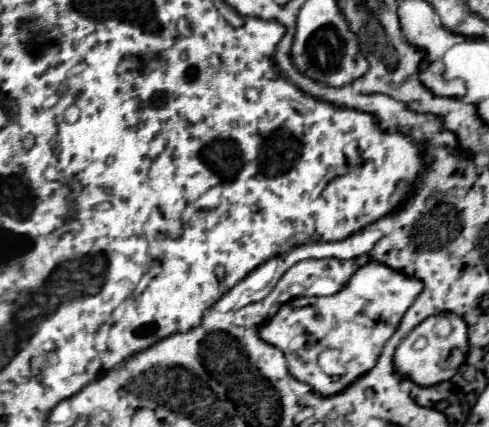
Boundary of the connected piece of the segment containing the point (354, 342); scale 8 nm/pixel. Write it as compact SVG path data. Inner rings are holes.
M369 261L351 275L349 283L345 283L339 293L331 297L297 297L287 301L277 311L277 315L261 325L259 335L263 341L285 353L289 373L295 379L311 385L311 389L321 397L335 395L375 367L385 341L395 333L401 317L417 299L421 289L423 283L419 279L393 271L387 265ZM313 323L317 323L315 329ZM297 335L307 335L307 345L299 351L293 351L289 343ZM325 349L341 349L341 365L347 369L345 375L327 375L321 371L317 357Z

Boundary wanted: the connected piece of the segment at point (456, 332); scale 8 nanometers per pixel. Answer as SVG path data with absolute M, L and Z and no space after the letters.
M445 313L445 317L451 323L451 333L447 337L439 337L435 335L433 327L439 321L439 317L427 317L423 323L419 323L397 347L395 357L393 357L393 365L395 365L395 373L401 377L407 377L409 381L413 381L419 387L433 387L437 383L449 381L459 365L465 361L469 345L467 345L467 325L461 317L453 315L453 313Z

